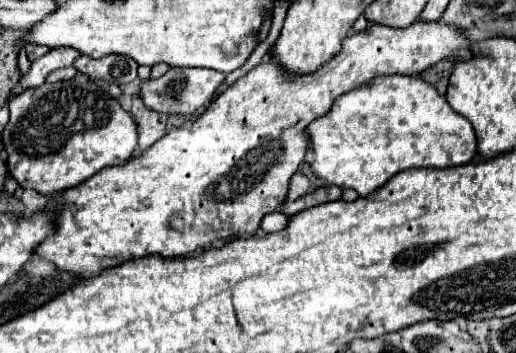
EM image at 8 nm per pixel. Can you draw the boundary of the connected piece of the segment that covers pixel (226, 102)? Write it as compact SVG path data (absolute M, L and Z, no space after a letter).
M417 20L409 28L369 24L367 30L347 36L341 52L313 74L289 74L281 64L263 60L225 88L191 128L177 128L157 140L141 156L131 158L123 166L99 170L91 180L51 198L43 206L43 212L55 212L53 234L37 246L35 254L53 262L59 270L95 276L131 258L149 254L177 258L193 254L197 248L209 248L217 240L229 240L233 234L251 236L257 232L261 218L275 212L287 196L289 180L301 166L309 148L303 134L305 126L325 116L341 94L379 76L419 76L445 58L453 62L471 60L471 46L473 40L469 40L461 28L453 28L445 22Z

